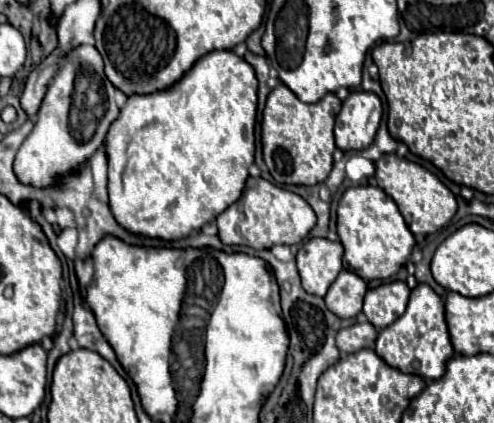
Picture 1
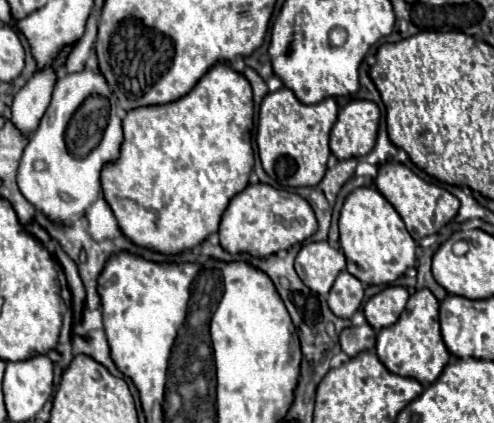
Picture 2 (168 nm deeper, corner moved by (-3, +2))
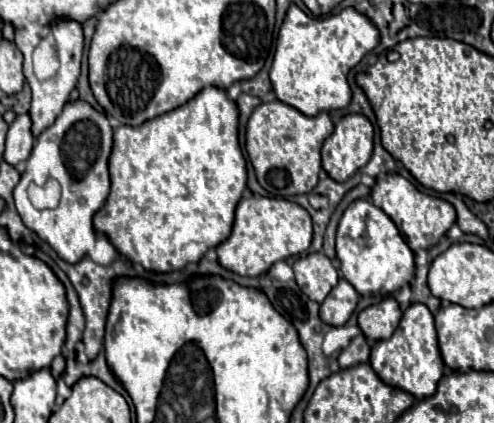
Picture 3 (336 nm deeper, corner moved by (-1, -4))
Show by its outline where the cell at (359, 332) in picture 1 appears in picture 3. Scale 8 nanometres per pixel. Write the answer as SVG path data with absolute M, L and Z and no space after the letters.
M358 334L338 356L338 364L340 368L350 368L356 364L366 364L370 358L370 348L366 344L366 338L362 334Z

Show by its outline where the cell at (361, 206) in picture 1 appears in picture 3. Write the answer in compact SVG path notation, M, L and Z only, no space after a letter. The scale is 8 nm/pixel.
M370 200L352 202L336 232L336 254L342 276L356 288L358 294L388 296L400 290L414 278L414 254L400 236L396 224Z

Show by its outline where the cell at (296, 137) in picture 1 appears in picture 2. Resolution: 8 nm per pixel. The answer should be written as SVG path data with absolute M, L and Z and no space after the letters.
M280 88L264 96L258 116L258 154L264 162L266 174L284 188L316 186L326 174L326 162L330 156L330 130L336 122L338 106L334 98L326 98L318 104L302 104L290 88Z

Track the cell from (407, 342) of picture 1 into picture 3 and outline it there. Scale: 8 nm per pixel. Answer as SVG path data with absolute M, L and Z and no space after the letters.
M412 304L400 320L400 326L388 340L380 340L372 346L370 354L370 366L374 372L386 382L388 386L406 390L414 398L422 400L434 394L438 380L444 372L444 362L438 350L436 330L434 330L434 316L424 304Z

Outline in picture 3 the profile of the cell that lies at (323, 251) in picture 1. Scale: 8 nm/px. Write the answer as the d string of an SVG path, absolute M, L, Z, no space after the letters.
M306 254L294 262L296 284L314 302L322 302L338 282L338 272L326 254Z

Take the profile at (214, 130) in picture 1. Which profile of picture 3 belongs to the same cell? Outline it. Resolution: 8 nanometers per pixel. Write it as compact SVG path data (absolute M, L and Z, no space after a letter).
M208 86L202 92L198 92L184 106L180 106L168 114L156 116L138 128L120 126L118 130L114 130L114 146L112 146L112 154L108 160L108 168L110 168L110 196L106 200L106 206L94 216L94 230L106 234L106 238L110 238L110 242L114 244L114 248L122 256L126 256L132 262L142 264L144 270L150 270L150 272L172 272L172 270L182 270L190 262L200 262L202 256L206 254L206 250L216 248L220 242L224 242L230 236L230 230L234 224L234 210L236 210L236 204L242 198L242 192L246 188L246 160L244 160L242 150L238 146L238 110L236 110L236 104L232 100L228 100L224 90Z

